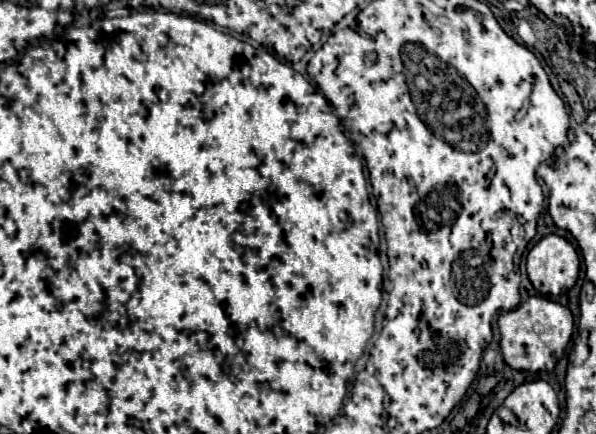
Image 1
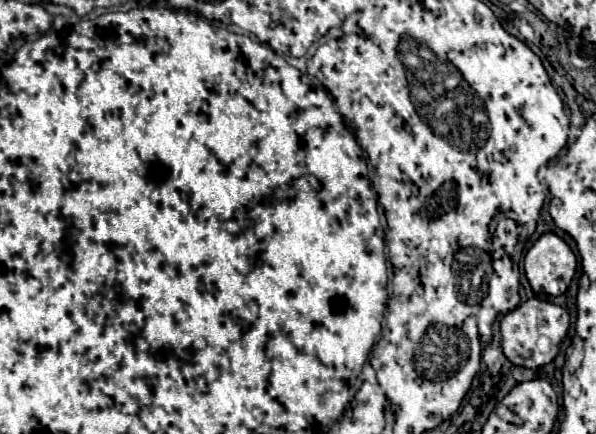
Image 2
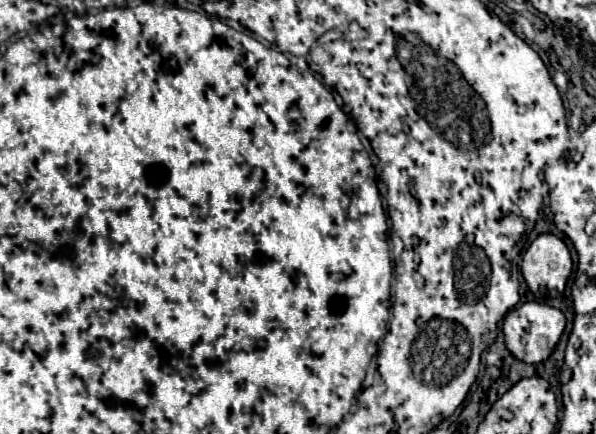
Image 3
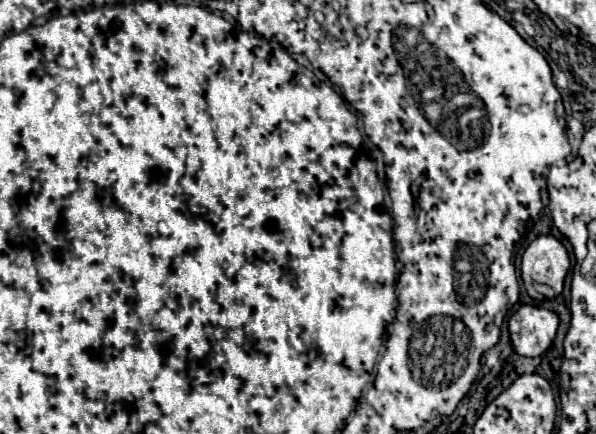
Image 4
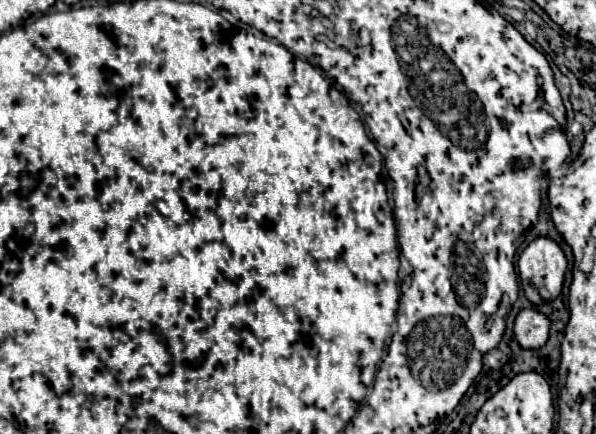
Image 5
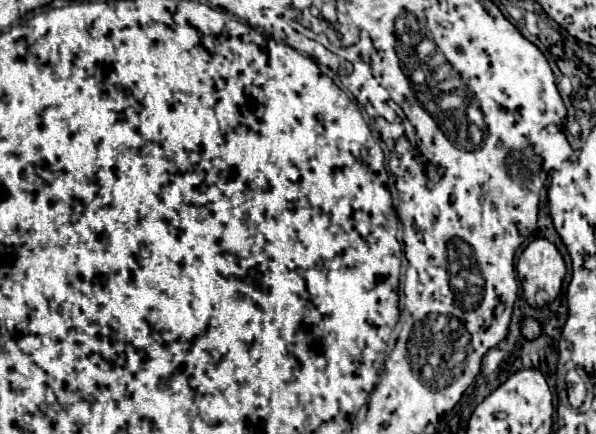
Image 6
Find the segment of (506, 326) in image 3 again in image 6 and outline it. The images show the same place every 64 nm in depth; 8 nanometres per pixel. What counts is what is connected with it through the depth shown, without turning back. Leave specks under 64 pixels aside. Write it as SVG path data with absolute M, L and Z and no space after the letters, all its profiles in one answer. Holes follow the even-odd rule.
M528 316L528 318L524 318L522 324L520 324L520 332L522 332L522 336L524 336L526 340L536 340L536 338L542 334L542 324L540 324L540 320Z

